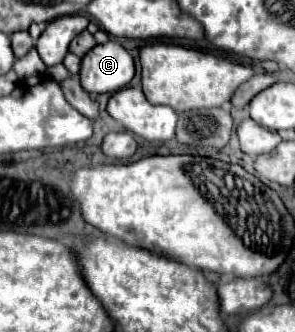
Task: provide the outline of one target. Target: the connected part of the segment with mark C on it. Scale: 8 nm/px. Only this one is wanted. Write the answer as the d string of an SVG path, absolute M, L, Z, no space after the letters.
M117 41L95 45L81 61L81 85L89 93L115 93L129 85L135 75L135 61Z

